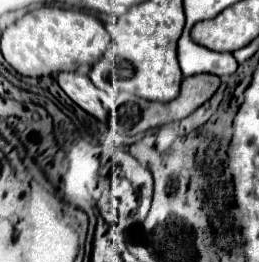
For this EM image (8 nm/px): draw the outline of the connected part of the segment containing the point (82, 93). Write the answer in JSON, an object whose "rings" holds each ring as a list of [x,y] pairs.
{"rings":[[[61,72],[57,76],[59,86],[63,88],[63,92],[75,102],[79,104],[85,112],[89,112],[91,116],[105,120],[107,118],[107,110],[101,102],[101,90],[93,86],[93,82],[89,80],[89,76],[83,76],[79,72]]]}

